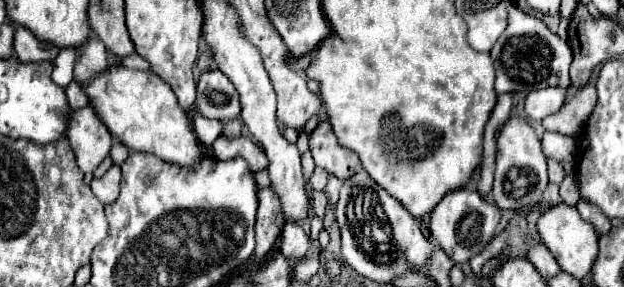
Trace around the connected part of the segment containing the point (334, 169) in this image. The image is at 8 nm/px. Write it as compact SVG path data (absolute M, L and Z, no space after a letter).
M323 119L309 135L309 149L317 167L323 167L327 173L337 175L339 179L349 179L357 171L357 155L337 143L337 137L327 119Z

